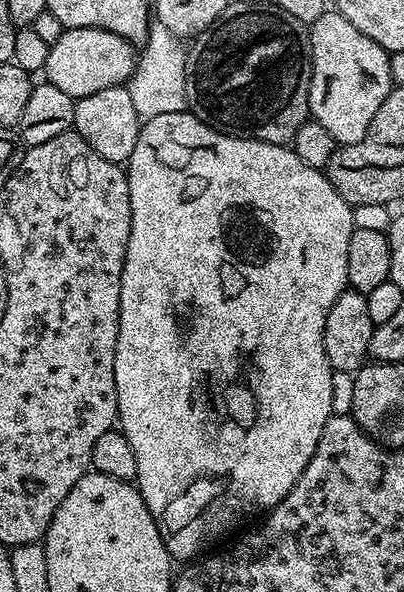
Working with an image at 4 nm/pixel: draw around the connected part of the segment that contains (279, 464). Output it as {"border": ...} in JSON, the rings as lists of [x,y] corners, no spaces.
{"border":[[[188,110],[177,113],[161,113],[161,117],[146,120],[140,126],[137,146],[133,148],[131,158],[125,164],[125,170],[129,185],[131,232],[125,253],[125,265],[121,273],[119,332],[117,333],[117,349],[113,357],[113,381],[115,382],[117,409],[119,410],[117,427],[129,441],[129,445],[133,445],[133,457],[137,457],[137,473],[134,482],[139,488],[149,513],[153,513],[153,517],[157,521],[157,529],[165,541],[165,549],[171,554],[172,560],[195,561],[206,552],[203,551],[206,547],[213,546],[234,523],[241,522],[246,515],[255,515],[258,511],[270,513],[291,492],[293,485],[297,485],[305,465],[309,465],[309,461],[321,441],[325,425],[333,413],[334,407],[331,406],[335,403],[336,379],[329,361],[325,357],[325,317],[329,317],[329,309],[333,309],[333,301],[337,301],[337,297],[341,297],[341,293],[348,290],[349,287],[347,258],[349,257],[349,237],[355,232],[353,207],[352,204],[345,202],[341,193],[337,193],[337,189],[333,189],[333,185],[327,180],[326,174],[320,168],[305,165],[305,161],[301,161],[301,157],[297,157],[297,153],[290,146],[282,143],[266,143],[256,139],[244,139],[241,135],[224,135],[222,131],[213,129],[208,123],[200,121],[196,115],[192,115]]]}

